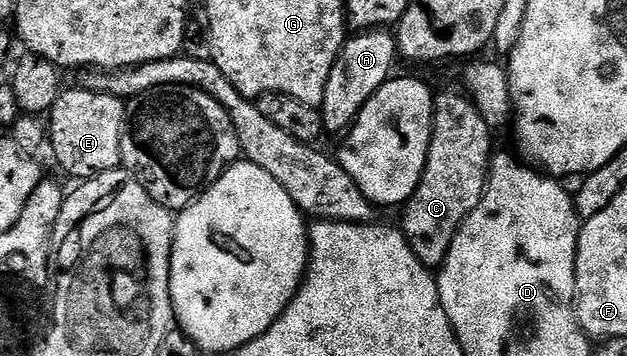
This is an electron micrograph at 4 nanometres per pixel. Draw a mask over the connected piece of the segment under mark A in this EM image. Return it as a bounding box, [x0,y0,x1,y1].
[319,30,399,133]

